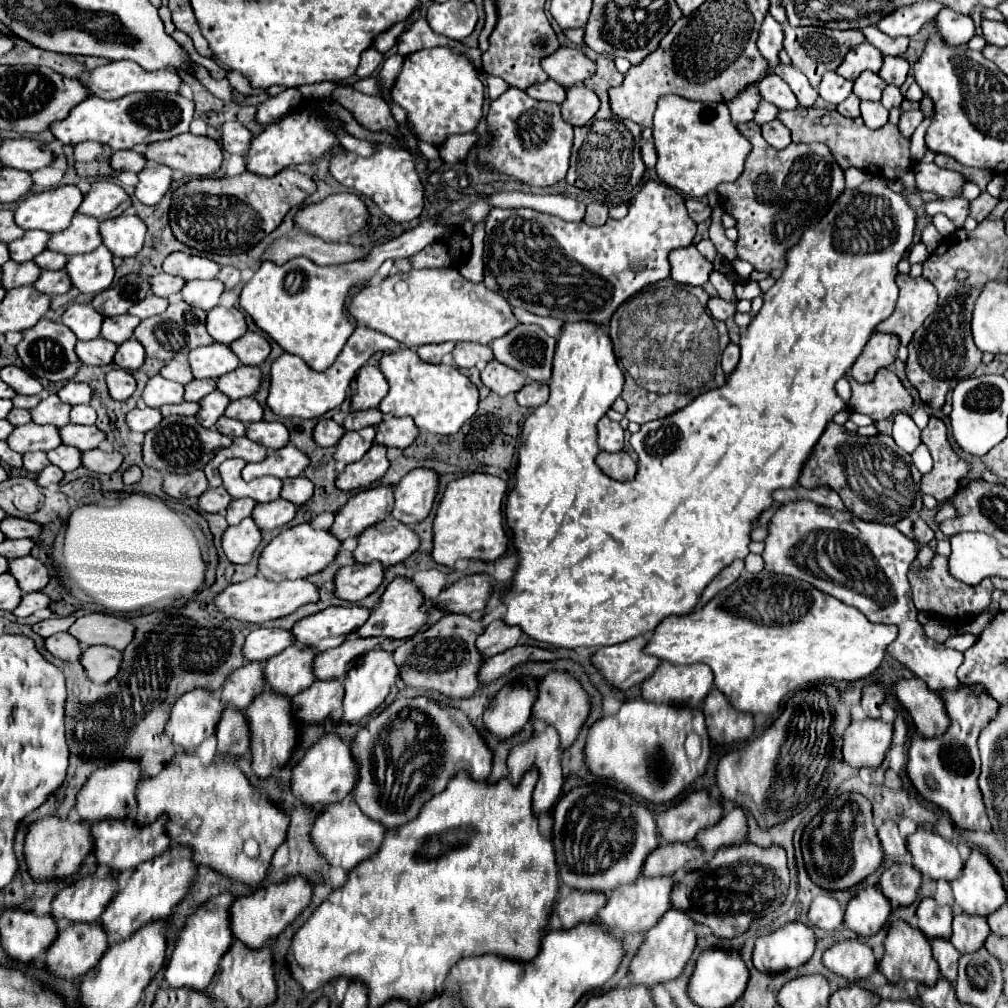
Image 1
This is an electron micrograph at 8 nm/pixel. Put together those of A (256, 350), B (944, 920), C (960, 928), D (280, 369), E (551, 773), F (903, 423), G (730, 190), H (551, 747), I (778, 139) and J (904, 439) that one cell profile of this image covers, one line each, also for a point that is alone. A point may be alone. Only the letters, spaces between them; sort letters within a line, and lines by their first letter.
A
B
C
D
E H
F J
G
I

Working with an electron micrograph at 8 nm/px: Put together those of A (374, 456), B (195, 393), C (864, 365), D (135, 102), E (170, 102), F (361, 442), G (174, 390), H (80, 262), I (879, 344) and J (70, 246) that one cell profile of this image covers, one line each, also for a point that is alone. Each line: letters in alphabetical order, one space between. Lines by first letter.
A
B
C I
D E
F
G
H
J

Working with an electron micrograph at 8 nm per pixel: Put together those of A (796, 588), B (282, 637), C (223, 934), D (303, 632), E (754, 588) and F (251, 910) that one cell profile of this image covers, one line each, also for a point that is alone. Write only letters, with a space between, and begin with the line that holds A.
A E
B
C
D
F

